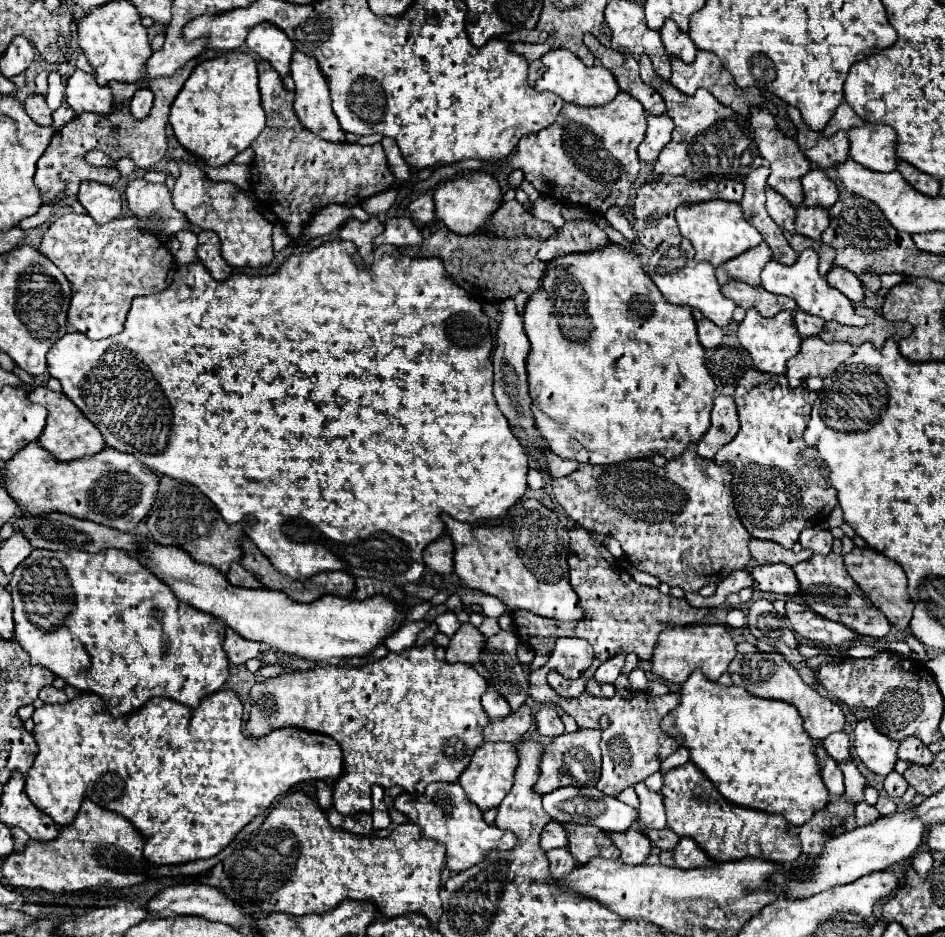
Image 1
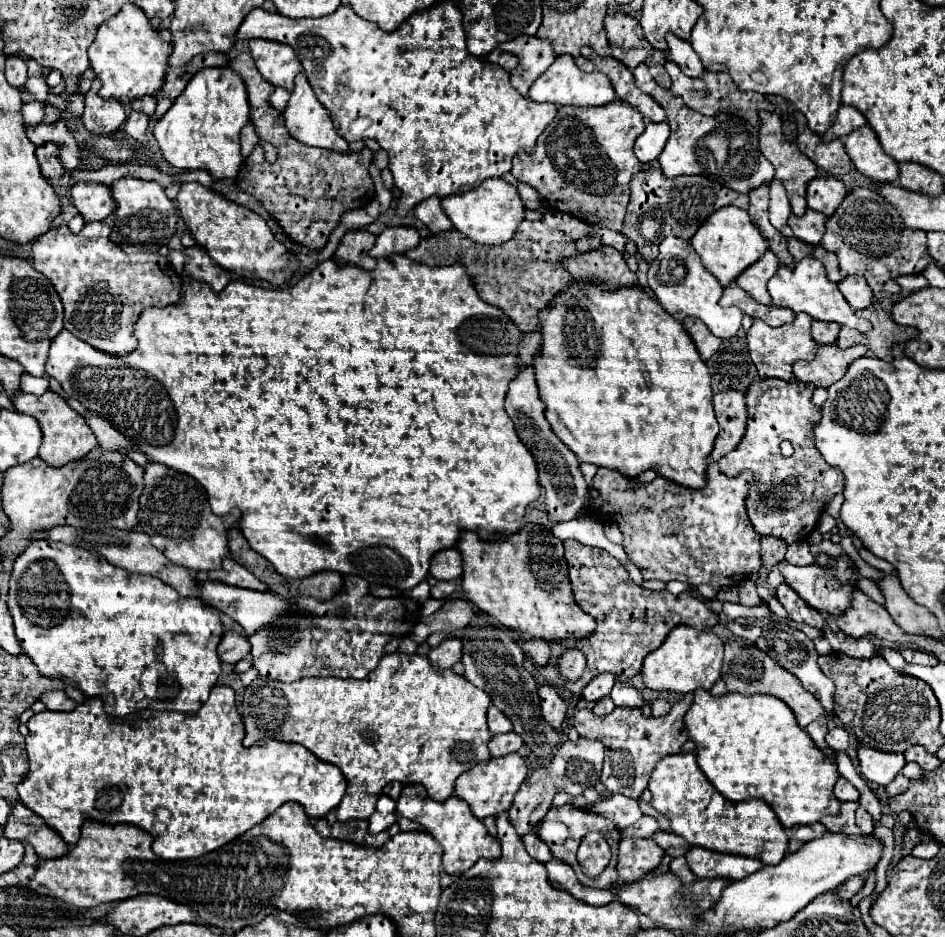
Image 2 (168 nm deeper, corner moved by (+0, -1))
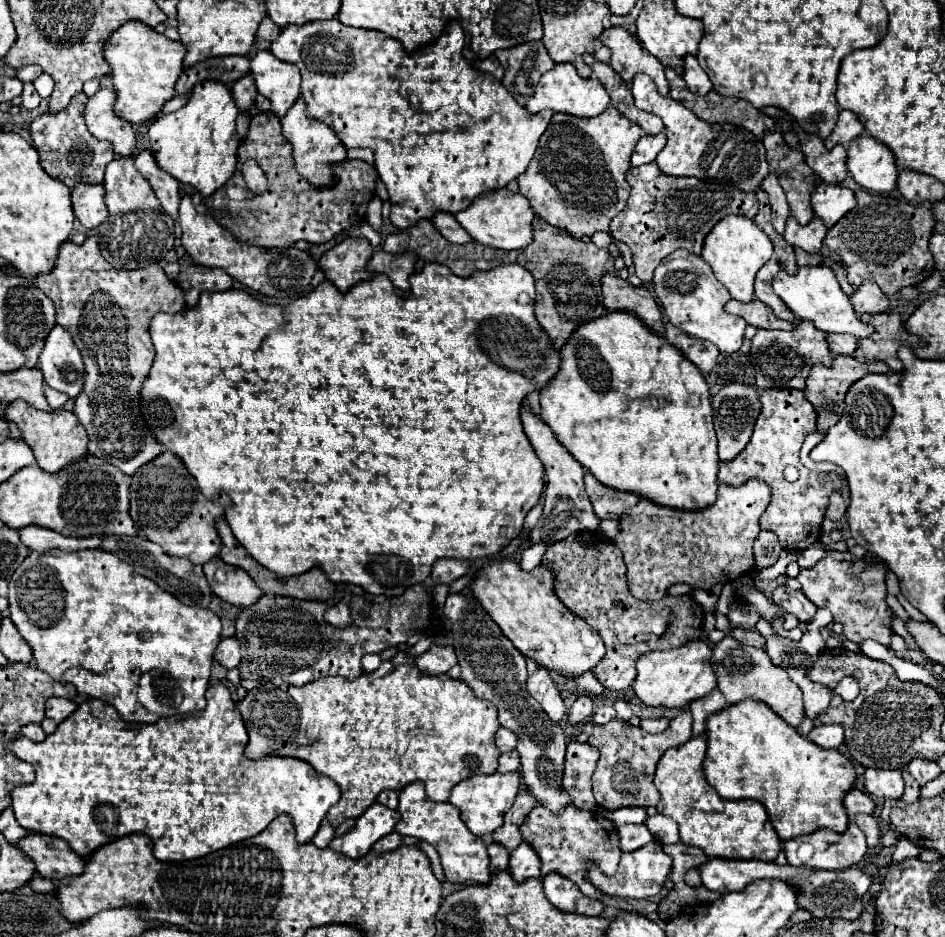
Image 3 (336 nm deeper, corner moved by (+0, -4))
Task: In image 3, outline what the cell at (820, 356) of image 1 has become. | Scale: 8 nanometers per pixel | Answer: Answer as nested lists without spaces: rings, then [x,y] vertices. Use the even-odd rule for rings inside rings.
[[[839,355],[833,359],[831,367],[825,367],[825,365],[817,365],[813,367],[809,379],[807,379],[807,387],[805,387],[805,397],[811,401],[811,405],[815,407],[815,413],[817,413],[817,429],[821,433],[829,431],[839,419],[841,415],[845,415],[845,395],[849,391],[849,387],[863,379],[865,375],[869,373],[889,373],[889,365],[887,363],[881,363],[881,361],[873,361],[873,363],[861,363],[853,357],[845,357],[845,355]]]

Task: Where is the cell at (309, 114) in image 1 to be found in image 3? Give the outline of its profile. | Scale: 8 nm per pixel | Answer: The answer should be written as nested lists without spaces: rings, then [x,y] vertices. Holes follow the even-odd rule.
[[[299,99],[281,119],[283,125],[283,137],[291,143],[293,147],[293,161],[297,167],[297,173],[303,175],[313,187],[329,187],[335,179],[333,175],[333,165],[341,163],[347,159],[347,151],[337,139],[337,135],[323,123],[315,123],[305,115],[305,101]]]

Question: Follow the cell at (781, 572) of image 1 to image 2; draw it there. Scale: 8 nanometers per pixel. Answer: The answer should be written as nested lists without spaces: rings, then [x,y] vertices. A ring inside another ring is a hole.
[[[841,558],[833,560],[833,570],[823,570],[817,564],[799,568],[799,566],[791,566],[785,560],[779,564],[779,570],[781,570],[783,578],[785,578],[785,584],[791,586],[815,610],[819,610],[823,614],[837,616],[837,612],[843,612],[849,606],[849,596],[851,596],[851,590],[855,586],[855,576],[853,576],[849,564],[843,562]]]

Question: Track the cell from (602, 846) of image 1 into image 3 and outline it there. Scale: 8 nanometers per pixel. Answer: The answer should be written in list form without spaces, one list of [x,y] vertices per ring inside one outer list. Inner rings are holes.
[[[537,805],[529,811],[529,815],[525,817],[525,821],[521,823],[519,829],[521,829],[523,841],[527,845],[531,845],[535,849],[535,853],[539,855],[543,877],[549,873],[559,873],[559,875],[571,879],[573,883],[577,883],[577,887],[581,889],[583,895],[587,895],[591,899],[599,899],[603,895],[593,883],[587,883],[587,867],[589,867],[589,863],[599,863],[599,869],[605,875],[609,875],[609,877],[615,875],[619,857],[621,857],[621,849],[619,849],[615,825],[611,821],[607,821],[599,813],[581,811],[577,807],[567,807],[561,815],[549,815],[549,811],[545,811],[545,807]]]

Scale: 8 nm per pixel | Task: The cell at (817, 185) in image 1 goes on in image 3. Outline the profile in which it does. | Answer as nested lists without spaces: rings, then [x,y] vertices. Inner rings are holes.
[[[821,183],[811,195],[811,207],[827,227],[833,227],[845,213],[857,205],[855,193],[841,185]]]

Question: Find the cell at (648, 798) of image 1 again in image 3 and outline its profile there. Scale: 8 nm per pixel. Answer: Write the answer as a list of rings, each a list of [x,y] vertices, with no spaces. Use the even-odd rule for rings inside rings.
[[[621,825],[617,827],[617,835],[619,835],[619,847],[621,851],[637,851],[643,845],[647,845],[649,841],[653,841],[653,835],[649,833],[649,829],[645,825]]]

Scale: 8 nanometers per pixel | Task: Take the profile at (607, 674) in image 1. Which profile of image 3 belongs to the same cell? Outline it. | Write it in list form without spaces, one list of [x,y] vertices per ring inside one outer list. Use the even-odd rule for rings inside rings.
[[[583,695],[583,697],[579,697],[579,699],[573,703],[573,707],[569,709],[569,713],[567,713],[567,723],[571,723],[571,725],[575,727],[575,725],[587,721],[587,719],[591,717],[591,713],[593,713],[593,701],[591,701],[591,697]]]

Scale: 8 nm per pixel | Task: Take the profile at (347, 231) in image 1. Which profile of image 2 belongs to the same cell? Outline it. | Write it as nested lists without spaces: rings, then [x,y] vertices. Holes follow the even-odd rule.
[[[349,230],[343,236],[343,240],[335,252],[335,258],[339,262],[351,262],[351,264],[357,264],[359,268],[363,266],[365,270],[373,270],[375,258],[369,256],[369,250],[375,244],[375,238],[377,236],[367,230]]]

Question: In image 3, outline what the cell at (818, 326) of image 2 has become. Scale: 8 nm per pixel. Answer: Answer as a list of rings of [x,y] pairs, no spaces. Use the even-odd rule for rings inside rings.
[[[827,335],[827,343],[835,355],[853,355],[857,349],[857,337],[853,335]]]

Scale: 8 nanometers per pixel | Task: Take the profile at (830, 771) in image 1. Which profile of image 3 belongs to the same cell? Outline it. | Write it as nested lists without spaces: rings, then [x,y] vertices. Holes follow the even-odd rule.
[[[853,789],[847,797],[845,797],[845,809],[847,809],[847,813],[851,815],[851,817],[855,817],[855,815],[859,815],[859,813],[873,813],[873,809],[875,809],[875,801],[867,795],[867,793],[863,793],[863,791],[859,791],[859,789]]]

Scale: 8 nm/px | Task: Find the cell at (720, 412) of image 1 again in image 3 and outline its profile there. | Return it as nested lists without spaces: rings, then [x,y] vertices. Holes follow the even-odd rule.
[[[745,383],[725,385],[713,397],[713,419],[715,419],[717,439],[719,439],[719,459],[721,461],[731,461],[745,449],[745,445],[751,439],[753,425],[755,425],[755,419],[757,419],[759,411],[761,411],[759,391],[751,385],[745,385]]]

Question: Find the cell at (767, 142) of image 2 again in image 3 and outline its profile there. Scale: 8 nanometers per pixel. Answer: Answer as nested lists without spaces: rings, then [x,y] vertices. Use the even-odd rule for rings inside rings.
[[[765,133],[763,143],[767,149],[769,169],[779,177],[793,217],[801,225],[807,225],[813,219],[809,199],[813,189],[817,187],[815,173],[811,171],[811,167],[807,167],[803,153],[791,149],[779,133]]]

